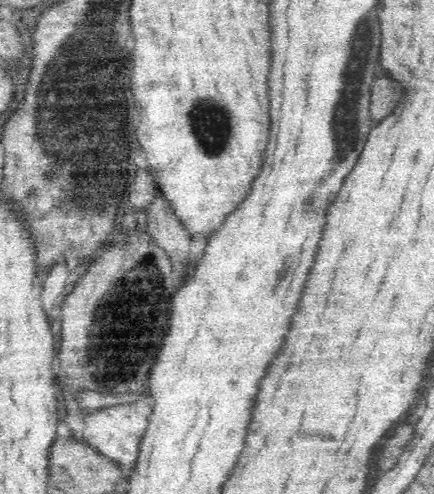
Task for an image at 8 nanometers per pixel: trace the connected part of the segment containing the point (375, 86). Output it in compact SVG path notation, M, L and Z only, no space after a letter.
M378 76L370 86L369 119L372 125L378 124L383 116L386 116L401 97L402 87L394 84L394 80L388 76Z

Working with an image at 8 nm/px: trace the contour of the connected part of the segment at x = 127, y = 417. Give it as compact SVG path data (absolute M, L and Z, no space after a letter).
M148 396L142 397L140 400L100 407L85 416L82 438L100 454L116 462L119 468L124 468L126 472L123 473L123 476L128 476L128 472L132 470L134 460L138 456L138 440L142 438L142 432L146 430L150 411L151 403Z

